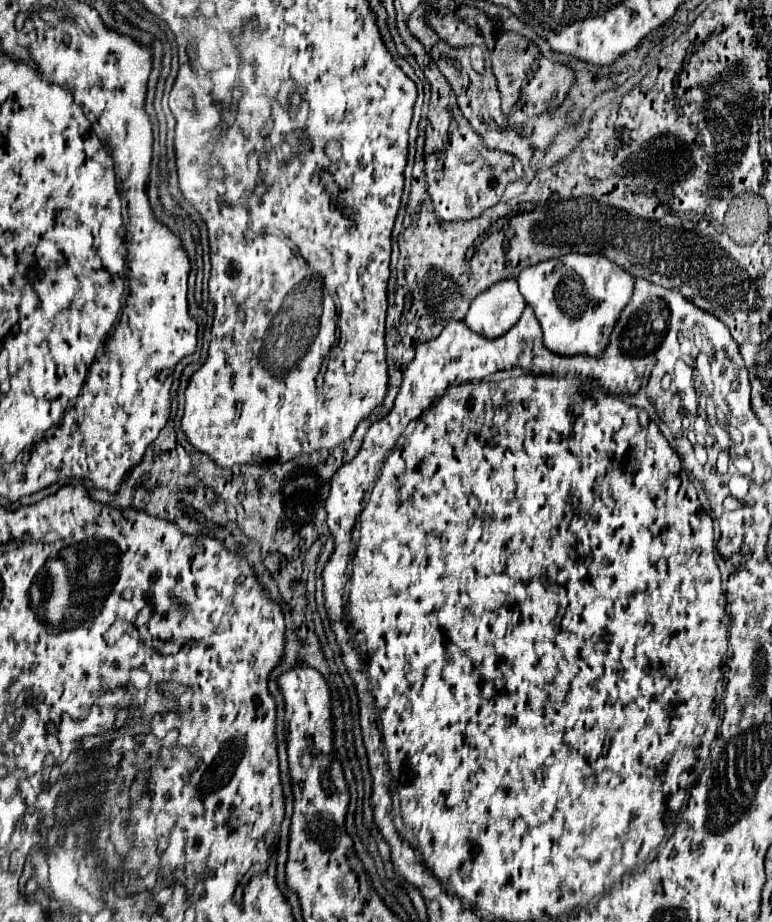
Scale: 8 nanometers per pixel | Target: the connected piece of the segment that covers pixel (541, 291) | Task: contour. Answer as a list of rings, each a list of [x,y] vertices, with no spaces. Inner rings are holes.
[[[567,253],[559,259],[541,261],[523,269],[517,283],[543,327],[545,347],[557,355],[583,353],[599,357],[607,347],[621,309],[633,295],[633,277],[597,253]]]

